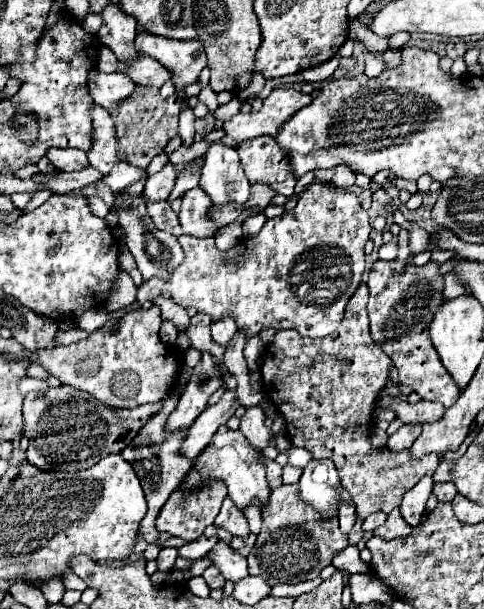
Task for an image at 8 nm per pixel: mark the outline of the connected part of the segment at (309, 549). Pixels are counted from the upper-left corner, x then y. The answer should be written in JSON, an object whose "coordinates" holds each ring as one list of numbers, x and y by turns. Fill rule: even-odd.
{"coordinates":[[281,485,273,489,269,505,263,509,263,529,257,537,257,543,247,557,249,573,261,575,269,581,269,585,291,583,297,585,307,579,317,579,321,569,331,565,333,553,341,553,349,545,349,539,339,529,337,513,333,517,317,517,313,507,305,505,299,497,299,485],[329,521,329,525,321,525],[303,523,319,523,319,525,303,525]]}

